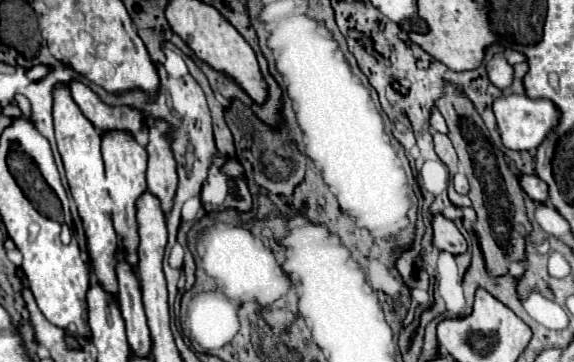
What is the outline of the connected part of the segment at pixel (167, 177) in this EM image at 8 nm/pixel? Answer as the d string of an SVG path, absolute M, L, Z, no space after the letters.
M157 120L149 124L149 168L147 190L159 198L161 210L167 216L173 208L173 196L177 188L177 164L171 156L171 140L167 136L167 122Z

